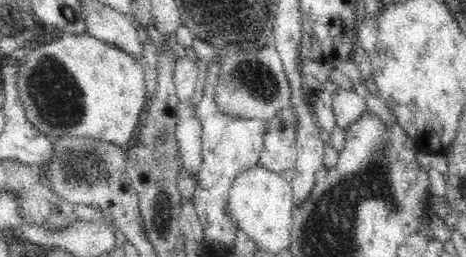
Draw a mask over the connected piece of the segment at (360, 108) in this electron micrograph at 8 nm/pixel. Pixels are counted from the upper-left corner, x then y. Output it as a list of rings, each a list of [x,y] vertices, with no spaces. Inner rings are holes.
[[[340,87],[332,94],[332,111],[336,126],[346,130],[367,111],[365,98],[356,91]]]

